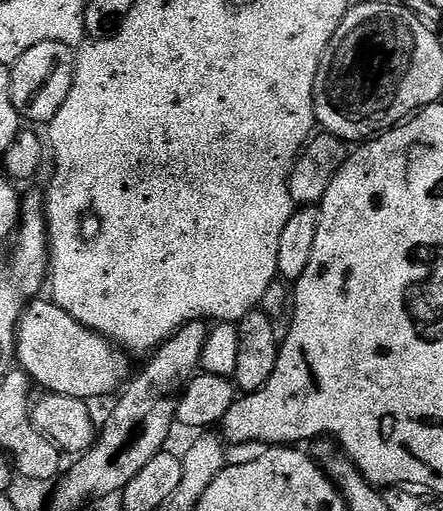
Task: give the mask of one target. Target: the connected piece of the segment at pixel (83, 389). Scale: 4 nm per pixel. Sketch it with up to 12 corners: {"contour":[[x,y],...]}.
{"contour":[[49,299],[17,326],[16,364],[50,393],[116,394],[129,361]]}

